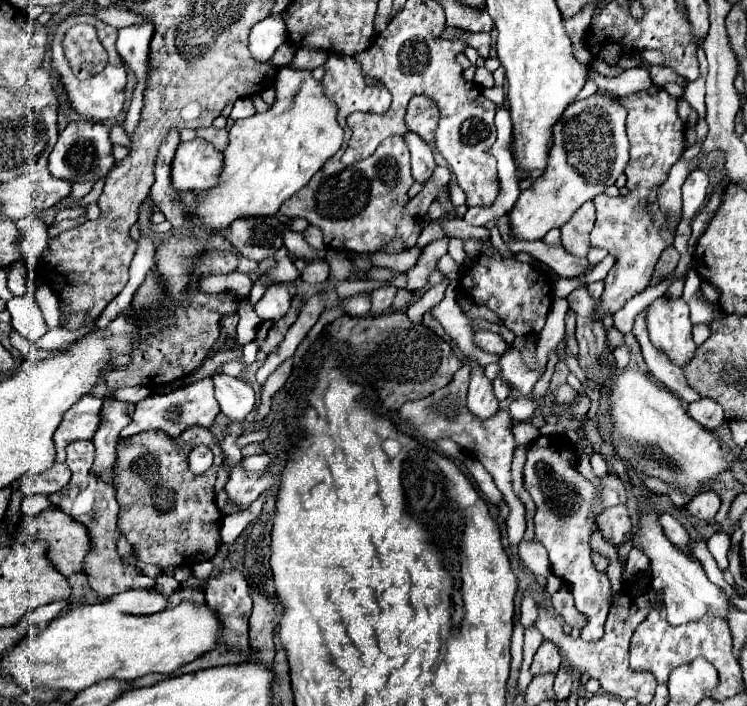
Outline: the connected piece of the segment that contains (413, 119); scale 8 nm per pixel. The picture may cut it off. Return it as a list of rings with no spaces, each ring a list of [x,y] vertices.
[[[414,96],[408,104],[406,126],[410,132],[418,134],[424,142],[432,142],[434,132],[438,128],[438,116],[440,112],[438,112],[436,102],[432,102],[432,98]]]

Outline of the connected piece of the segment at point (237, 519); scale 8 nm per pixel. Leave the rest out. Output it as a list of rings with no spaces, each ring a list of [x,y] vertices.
[[[268,492],[262,494],[262,496],[250,506],[250,510],[246,510],[246,512],[242,510],[242,512],[236,512],[236,514],[230,514],[230,516],[224,516],[224,518],[222,518],[222,532],[220,532],[220,534],[222,534],[222,542],[224,542],[224,544],[234,542],[234,540],[244,532],[244,528],[260,516],[262,504],[264,504],[266,496],[268,496]]]

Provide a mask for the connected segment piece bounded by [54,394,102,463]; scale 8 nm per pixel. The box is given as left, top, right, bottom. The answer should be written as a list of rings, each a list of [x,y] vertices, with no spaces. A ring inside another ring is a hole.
[[[86,394],[84,398],[80,398],[80,402],[76,402],[76,406],[72,406],[68,410],[68,414],[64,416],[64,420],[58,426],[56,436],[54,436],[57,462],[65,462],[66,444],[70,444],[74,440],[92,440],[94,438],[94,432],[100,422],[100,406],[102,406],[100,398]]]

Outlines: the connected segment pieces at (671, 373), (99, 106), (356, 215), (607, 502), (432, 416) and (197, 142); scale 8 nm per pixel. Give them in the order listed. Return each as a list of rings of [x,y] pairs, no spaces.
[[[640,312],[634,320],[634,328],[632,328],[640,348],[642,348],[642,354],[644,354],[644,360],[646,360],[646,366],[648,366],[648,372],[658,380],[662,382],[670,392],[674,392],[678,398],[682,398],[684,402],[696,402],[700,400],[702,396],[696,394],[696,390],[692,390],[682,374],[682,370],[678,366],[674,366],[672,362],[668,362],[668,358],[656,350],[648,338],[648,332],[646,332],[646,324],[644,324],[644,312]]]
[[[84,14],[84,16],[68,16],[66,20],[62,20],[62,22],[58,24],[58,30],[56,30],[54,40],[52,40],[52,68],[54,68],[56,74],[60,76],[60,82],[62,82],[64,90],[66,90],[66,96],[68,96],[68,102],[70,102],[72,110],[78,112],[78,114],[80,114],[82,118],[86,118],[86,120],[102,120],[102,122],[104,122],[104,120],[108,120],[108,118],[116,118],[116,116],[122,112],[122,108],[124,108],[126,68],[124,68],[124,62],[122,62],[120,54],[118,54],[116,50],[112,50],[112,60],[108,62],[108,66],[106,66],[100,74],[96,74],[96,76],[92,76],[92,78],[86,78],[86,80],[78,80],[78,78],[72,74],[72,70],[70,70],[66,58],[64,58],[64,52],[62,52],[62,38],[64,38],[64,32],[68,30],[68,26],[74,26],[74,24],[78,24],[78,22],[100,22],[100,20],[94,18],[94,16],[88,16],[88,14]]]
[[[386,138],[370,158],[356,162],[354,166],[344,166],[340,162],[340,154],[342,150],[332,156],[302,190],[286,200],[280,214],[286,218],[306,218],[322,230],[326,246],[334,250],[378,252],[394,238],[402,240],[404,248],[416,246],[422,228],[416,226],[416,216],[404,214],[410,200],[408,190],[414,184],[410,172],[410,152],[404,138]]]
[[[566,434],[540,435],[527,452],[524,466],[524,486],[536,504],[536,540],[548,550],[552,572],[568,582],[574,592],[576,608],[588,616],[588,624],[580,632],[580,638],[592,642],[602,638],[604,622],[610,610],[610,582],[606,572],[598,572],[590,558],[590,536],[592,536],[592,502],[598,496],[598,514],[606,508],[626,504],[626,484],[612,472],[600,476],[598,488],[578,472],[578,454],[572,450],[574,444]]]
[[[464,364],[456,374],[454,380],[440,388],[438,392],[422,398],[422,400],[412,400],[406,402],[400,408],[400,416],[404,420],[408,420],[426,440],[438,440],[438,438],[450,438],[456,444],[460,444],[464,448],[466,454],[470,454],[472,458],[480,460],[484,464],[484,468],[492,474],[492,478],[496,480],[496,486],[500,488],[510,514],[506,520],[506,530],[508,530],[508,540],[512,546],[518,546],[524,538],[524,530],[526,530],[526,508],[522,504],[522,500],[514,494],[512,490],[512,476],[510,476],[510,464],[512,464],[512,456],[514,456],[514,436],[510,430],[510,416],[506,410],[498,410],[492,418],[488,420],[480,420],[476,416],[472,416],[472,412],[466,406],[468,386],[470,382],[470,366]]]
[[[202,138],[180,142],[172,158],[172,186],[182,190],[206,190],[218,184],[222,168],[220,152]]]

